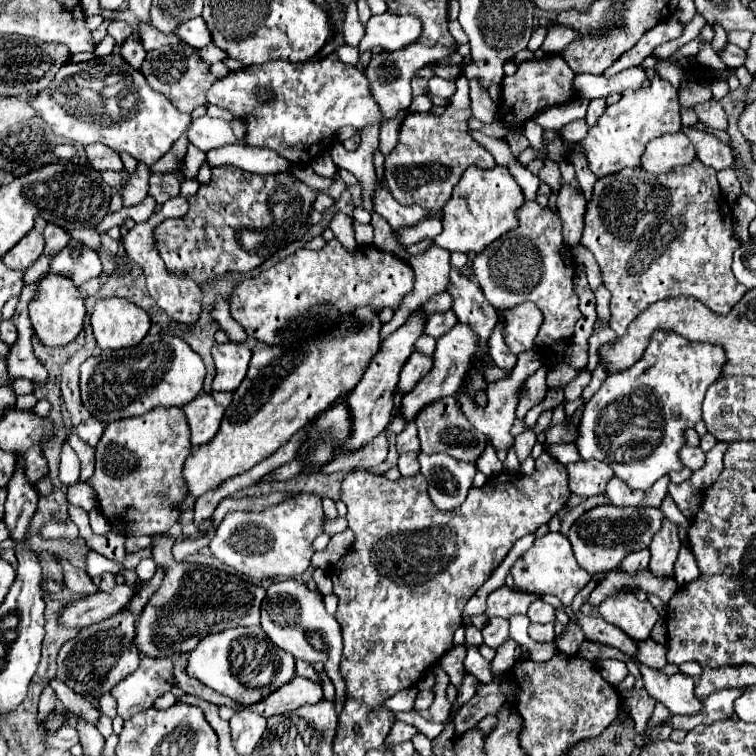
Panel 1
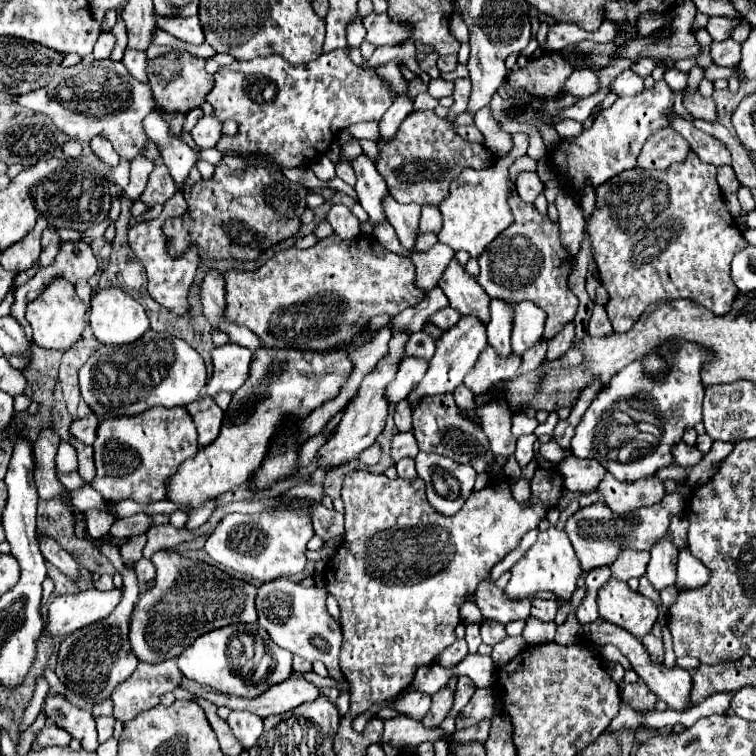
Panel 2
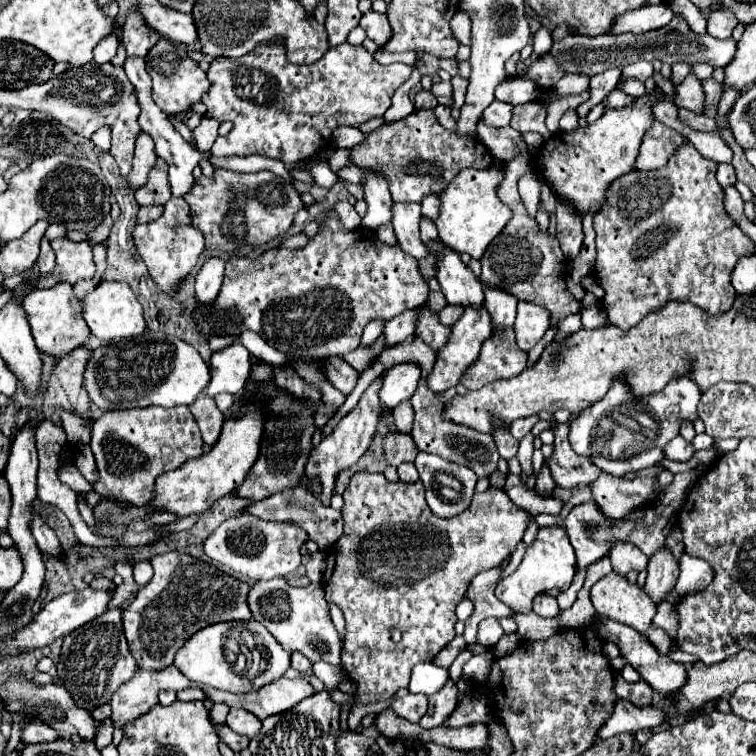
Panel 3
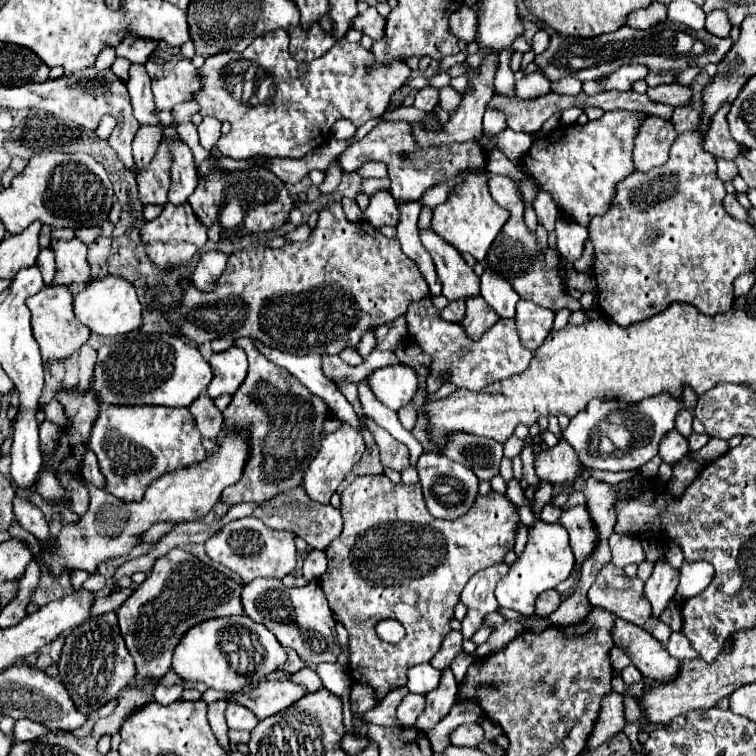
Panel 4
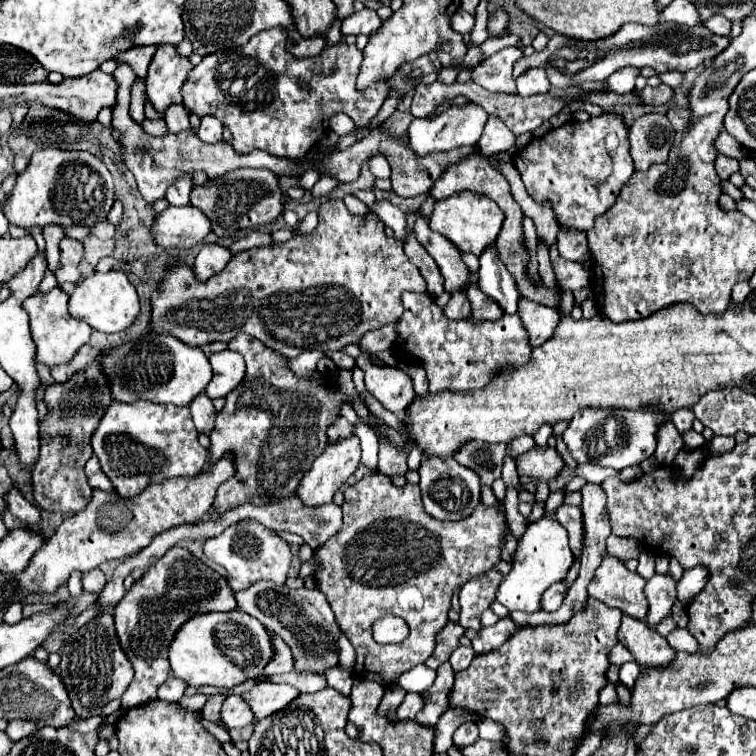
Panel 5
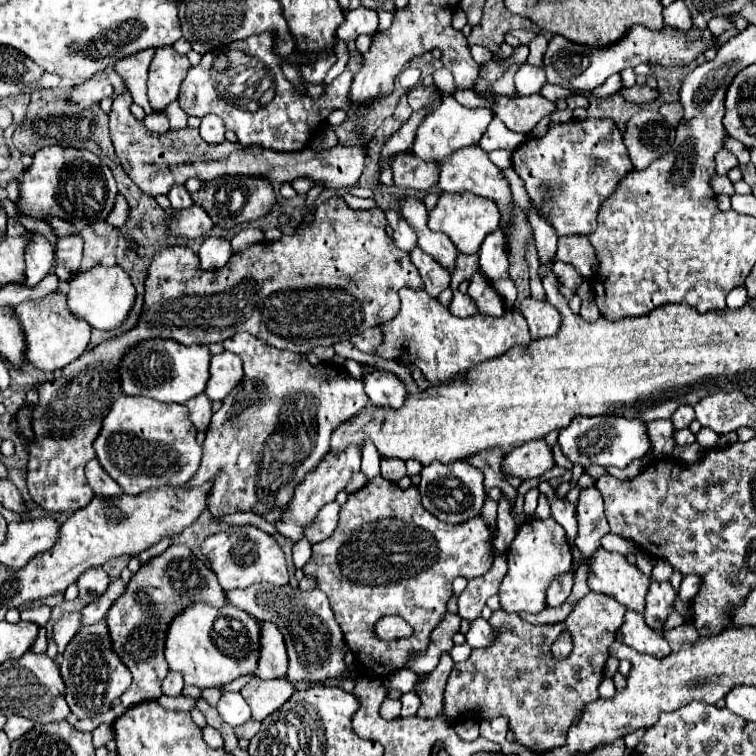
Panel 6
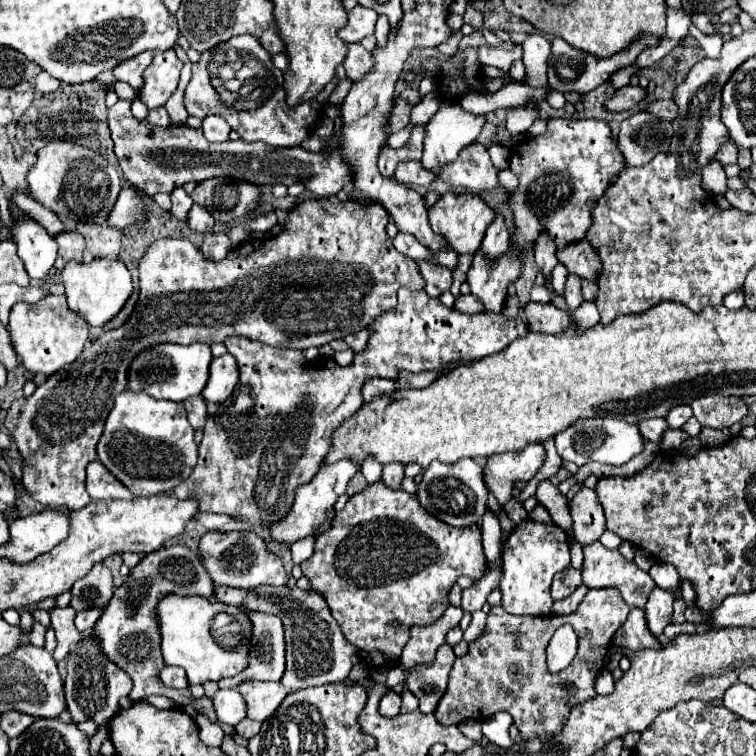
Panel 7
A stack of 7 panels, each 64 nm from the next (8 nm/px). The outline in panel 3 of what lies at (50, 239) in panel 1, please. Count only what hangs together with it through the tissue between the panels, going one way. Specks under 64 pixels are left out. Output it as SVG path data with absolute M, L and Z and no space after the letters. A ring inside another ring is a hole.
M46 236L42 238L42 252L38 256L38 266L40 266L42 274L52 272L52 268L54 268L54 250L52 250L50 240Z

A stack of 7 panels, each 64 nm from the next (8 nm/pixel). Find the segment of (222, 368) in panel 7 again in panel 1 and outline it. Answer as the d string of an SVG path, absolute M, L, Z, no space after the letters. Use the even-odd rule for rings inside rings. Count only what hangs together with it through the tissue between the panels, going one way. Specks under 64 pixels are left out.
M250 342L216 344L212 348L212 358L216 364L216 378L212 384L214 390L236 390L246 376L250 356Z

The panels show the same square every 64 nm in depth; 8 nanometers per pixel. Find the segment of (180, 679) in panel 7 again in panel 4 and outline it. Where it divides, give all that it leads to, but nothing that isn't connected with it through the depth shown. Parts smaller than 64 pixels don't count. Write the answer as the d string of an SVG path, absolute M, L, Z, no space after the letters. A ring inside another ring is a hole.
M160 686L154 690L154 698L160 702L160 704L170 704L172 700L178 700L182 694L182 686Z

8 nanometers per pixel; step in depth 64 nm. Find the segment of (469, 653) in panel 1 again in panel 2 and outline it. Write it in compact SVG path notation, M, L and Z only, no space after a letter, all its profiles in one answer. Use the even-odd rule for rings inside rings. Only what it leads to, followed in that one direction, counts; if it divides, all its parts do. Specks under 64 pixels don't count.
M478 652L468 654L456 668L456 676L468 676L478 688L488 688L496 680L496 668L490 656L482 656Z

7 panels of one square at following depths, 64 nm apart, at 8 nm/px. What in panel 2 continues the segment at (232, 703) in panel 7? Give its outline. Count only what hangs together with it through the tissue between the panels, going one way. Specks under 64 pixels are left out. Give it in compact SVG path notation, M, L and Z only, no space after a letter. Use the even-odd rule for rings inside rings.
M230 712L228 726L242 744L242 750L250 750L262 734L262 718L248 712Z

